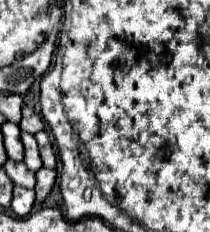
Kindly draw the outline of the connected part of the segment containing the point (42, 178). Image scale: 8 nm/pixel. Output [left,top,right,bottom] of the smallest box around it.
[35,168,57,204]

